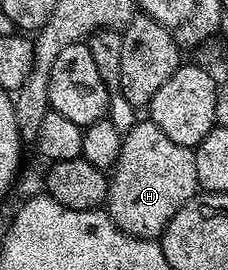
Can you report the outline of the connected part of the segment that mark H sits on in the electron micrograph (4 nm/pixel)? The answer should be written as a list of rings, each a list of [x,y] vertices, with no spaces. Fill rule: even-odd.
[[[139,120],[124,131],[107,199],[107,213],[119,229],[136,238],[160,239],[175,212],[198,190],[195,153],[190,147],[175,144],[151,120]]]

